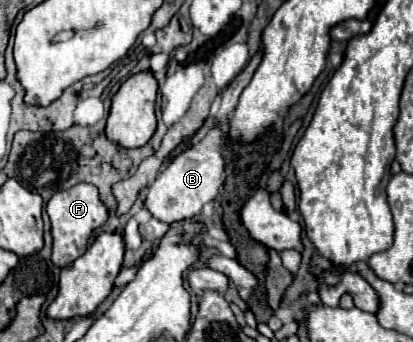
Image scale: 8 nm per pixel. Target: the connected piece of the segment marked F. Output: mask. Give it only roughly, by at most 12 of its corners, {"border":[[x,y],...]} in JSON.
{"border":[[79,183],[47,203],[51,261],[71,267],[109,219],[97,187]]}

